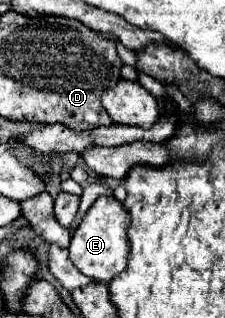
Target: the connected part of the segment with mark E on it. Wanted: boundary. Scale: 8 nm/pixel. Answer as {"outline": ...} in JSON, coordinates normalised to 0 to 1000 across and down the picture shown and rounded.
{"outline":[[[444,619],[320,739],[302,789],[329,840],[444,890],[489,890],[524,858],[542,858],[569,827],[569,689],[569,664],[507,619]]]}

